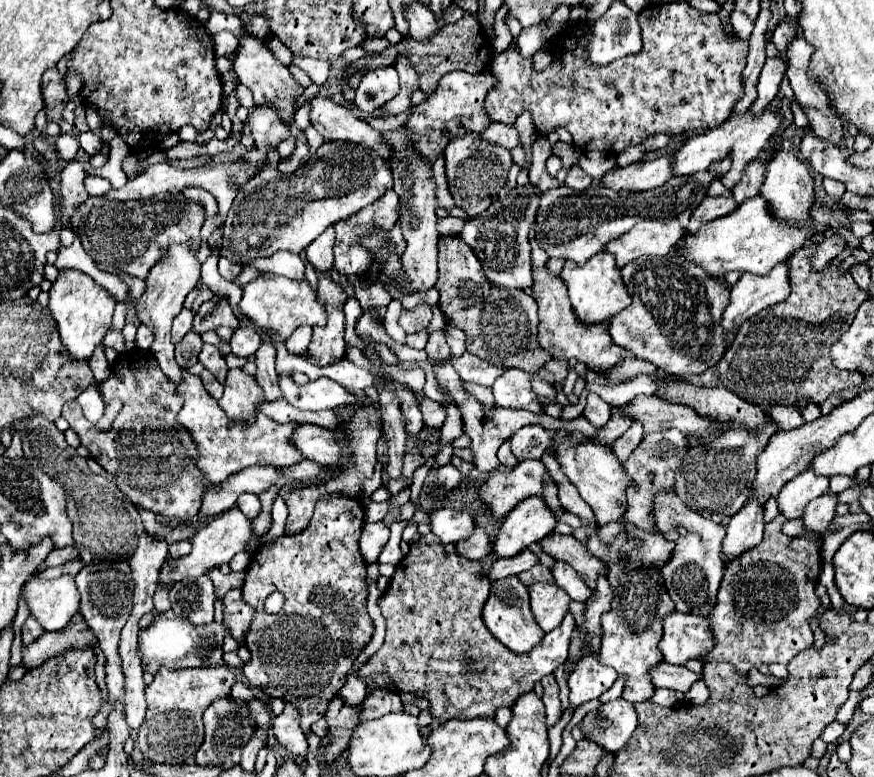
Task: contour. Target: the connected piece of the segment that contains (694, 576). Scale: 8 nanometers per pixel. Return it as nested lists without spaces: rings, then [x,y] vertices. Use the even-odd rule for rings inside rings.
[[[657,494],[657,528],[663,532],[667,526],[683,526],[687,530],[685,536],[671,536],[675,540],[675,552],[671,560],[661,568],[665,586],[675,606],[683,614],[701,614],[709,616],[713,610],[713,602],[717,602],[717,590],[723,578],[723,560],[721,560],[721,544],[725,538],[725,526],[703,518],[701,514],[689,510],[677,494]]]

